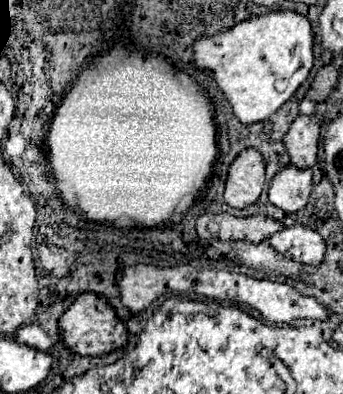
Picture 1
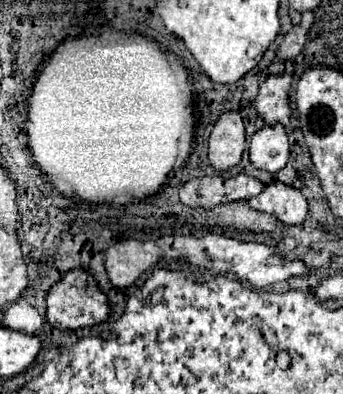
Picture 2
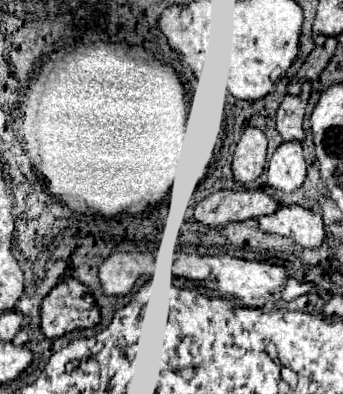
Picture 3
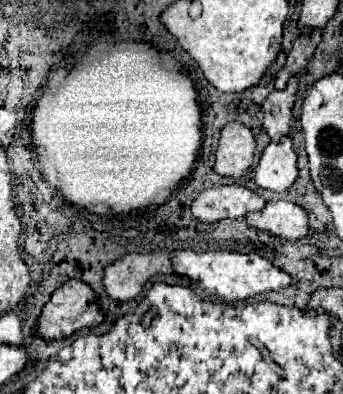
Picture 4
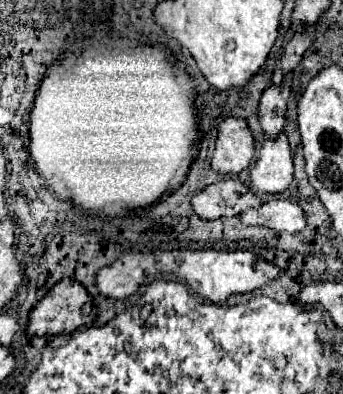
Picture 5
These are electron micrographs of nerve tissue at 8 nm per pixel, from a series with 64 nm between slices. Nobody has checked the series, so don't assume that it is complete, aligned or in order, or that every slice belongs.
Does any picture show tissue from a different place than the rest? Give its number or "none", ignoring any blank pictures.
none

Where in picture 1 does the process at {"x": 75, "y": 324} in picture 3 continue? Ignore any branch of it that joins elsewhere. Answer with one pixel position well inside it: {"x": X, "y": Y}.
{"x": 90, "y": 328}

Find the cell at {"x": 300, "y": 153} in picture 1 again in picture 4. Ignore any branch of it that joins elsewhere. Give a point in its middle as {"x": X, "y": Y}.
{"x": 278, "y": 111}

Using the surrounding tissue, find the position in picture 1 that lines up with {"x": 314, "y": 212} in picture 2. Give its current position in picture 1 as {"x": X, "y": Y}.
{"x": 327, "y": 253}

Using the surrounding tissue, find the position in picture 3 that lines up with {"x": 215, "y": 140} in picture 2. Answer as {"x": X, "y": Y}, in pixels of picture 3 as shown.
{"x": 242, "y": 158}

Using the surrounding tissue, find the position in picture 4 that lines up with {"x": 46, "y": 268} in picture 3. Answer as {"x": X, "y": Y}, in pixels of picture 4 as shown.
{"x": 56, "y": 268}

